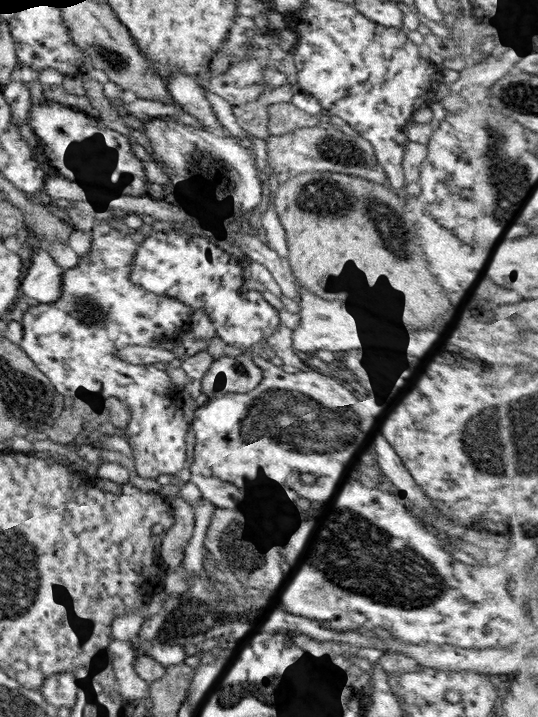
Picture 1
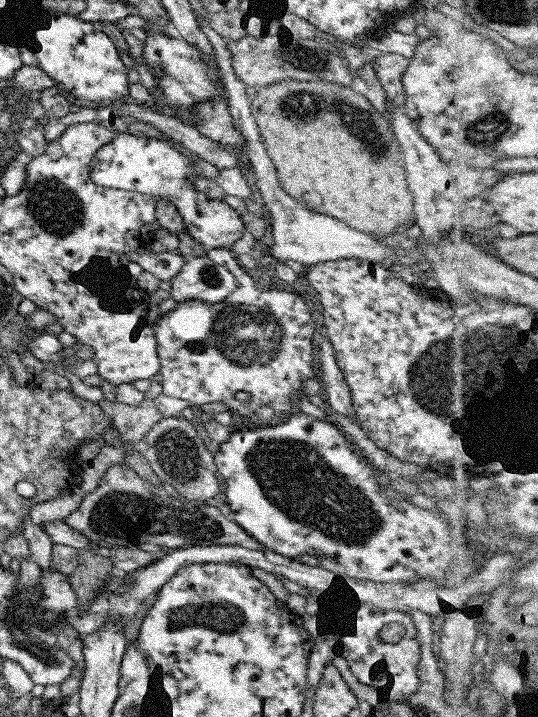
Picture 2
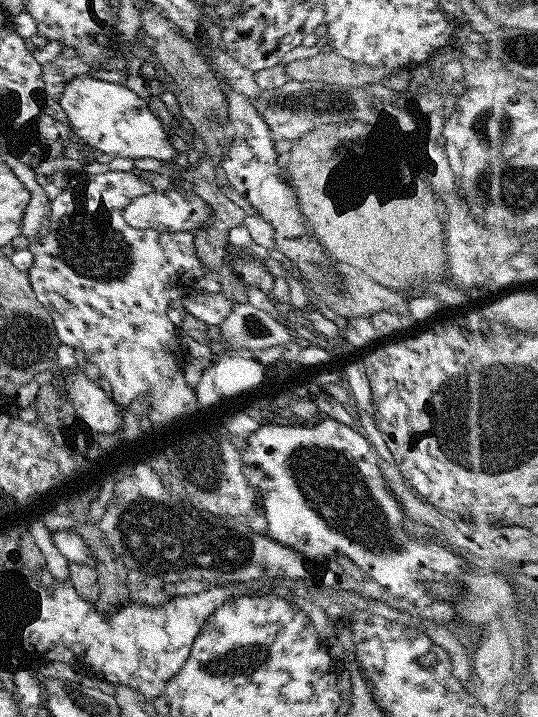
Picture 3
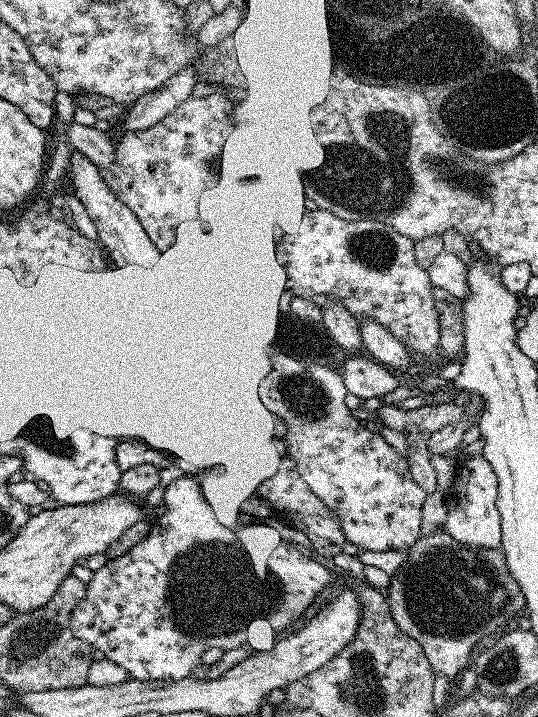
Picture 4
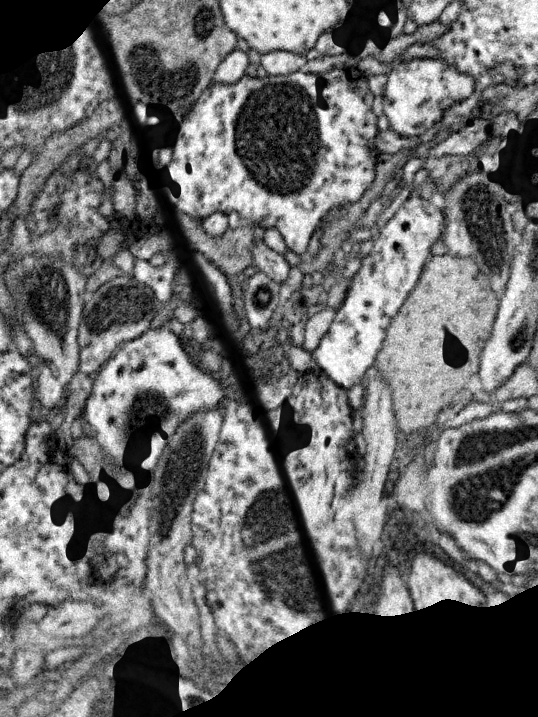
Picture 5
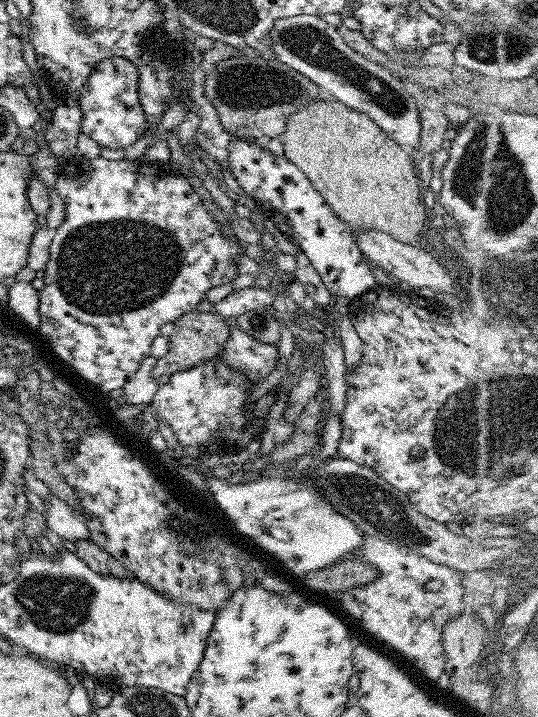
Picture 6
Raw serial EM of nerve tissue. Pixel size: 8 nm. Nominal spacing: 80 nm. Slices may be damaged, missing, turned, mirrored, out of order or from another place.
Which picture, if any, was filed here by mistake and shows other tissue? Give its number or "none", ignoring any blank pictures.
4

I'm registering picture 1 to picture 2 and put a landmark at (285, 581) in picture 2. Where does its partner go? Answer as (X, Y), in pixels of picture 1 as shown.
(325, 644)

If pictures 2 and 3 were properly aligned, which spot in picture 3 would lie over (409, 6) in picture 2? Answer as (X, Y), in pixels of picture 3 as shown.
(447, 50)

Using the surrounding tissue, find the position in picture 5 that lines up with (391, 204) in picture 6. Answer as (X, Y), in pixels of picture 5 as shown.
(423, 380)

